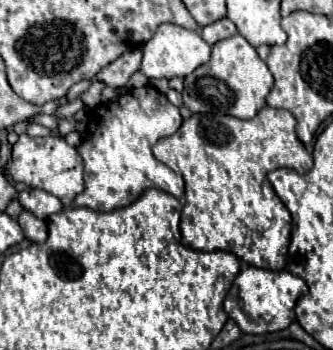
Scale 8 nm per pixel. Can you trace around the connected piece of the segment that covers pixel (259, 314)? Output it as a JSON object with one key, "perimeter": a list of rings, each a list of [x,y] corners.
{"perimeter":[[[244,267],[236,275],[236,285],[238,285],[238,295],[242,299],[242,309],[244,313],[256,323],[254,333],[272,333],[272,331],[282,331],[286,329],[292,319],[294,319],[294,305],[296,301],[306,293],[306,283],[292,275],[290,271],[268,271],[268,269],[258,269],[258,267]]]}

